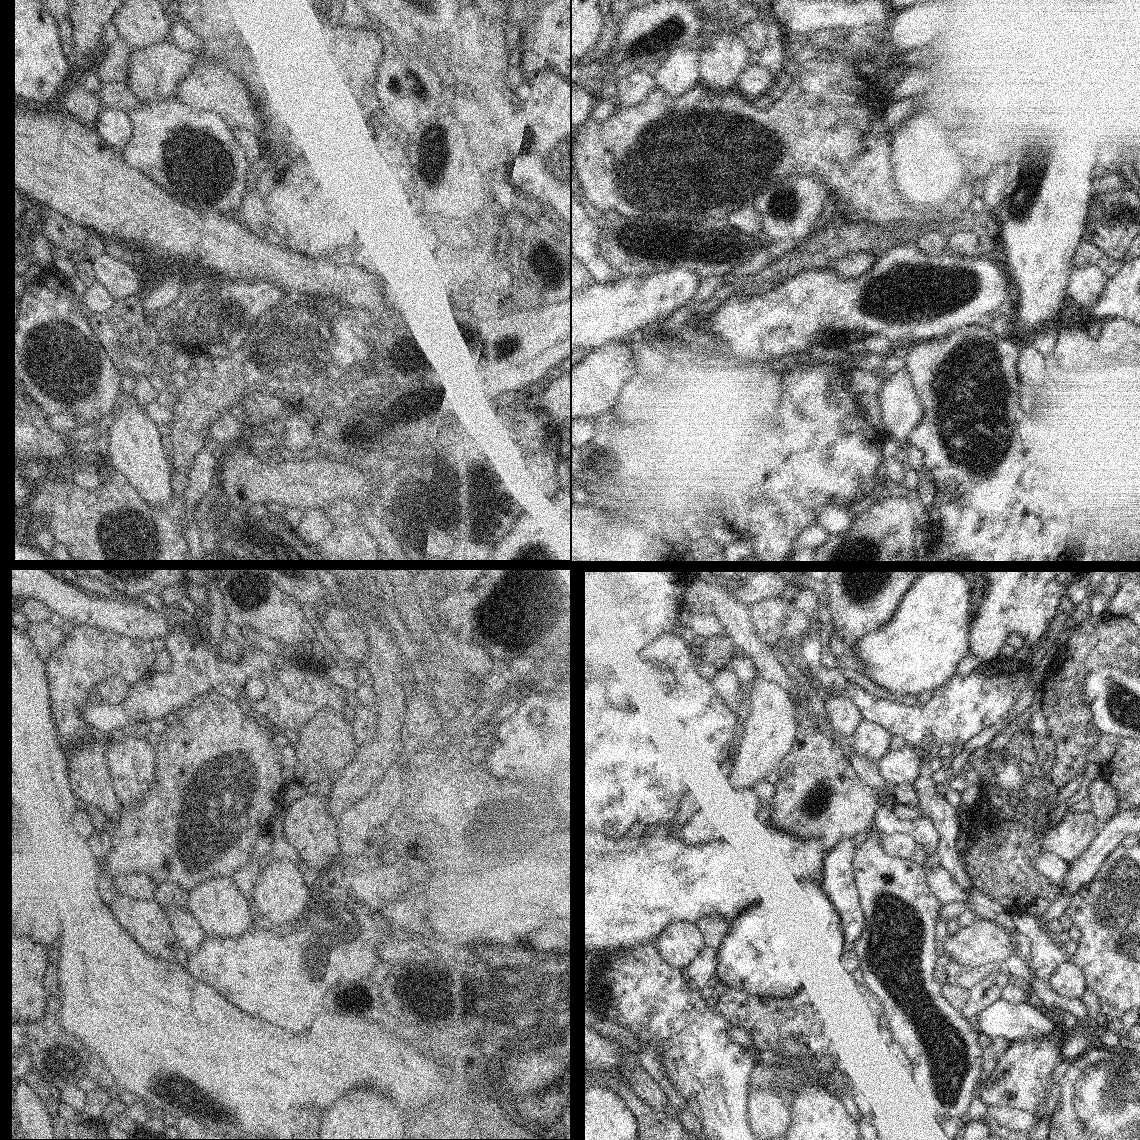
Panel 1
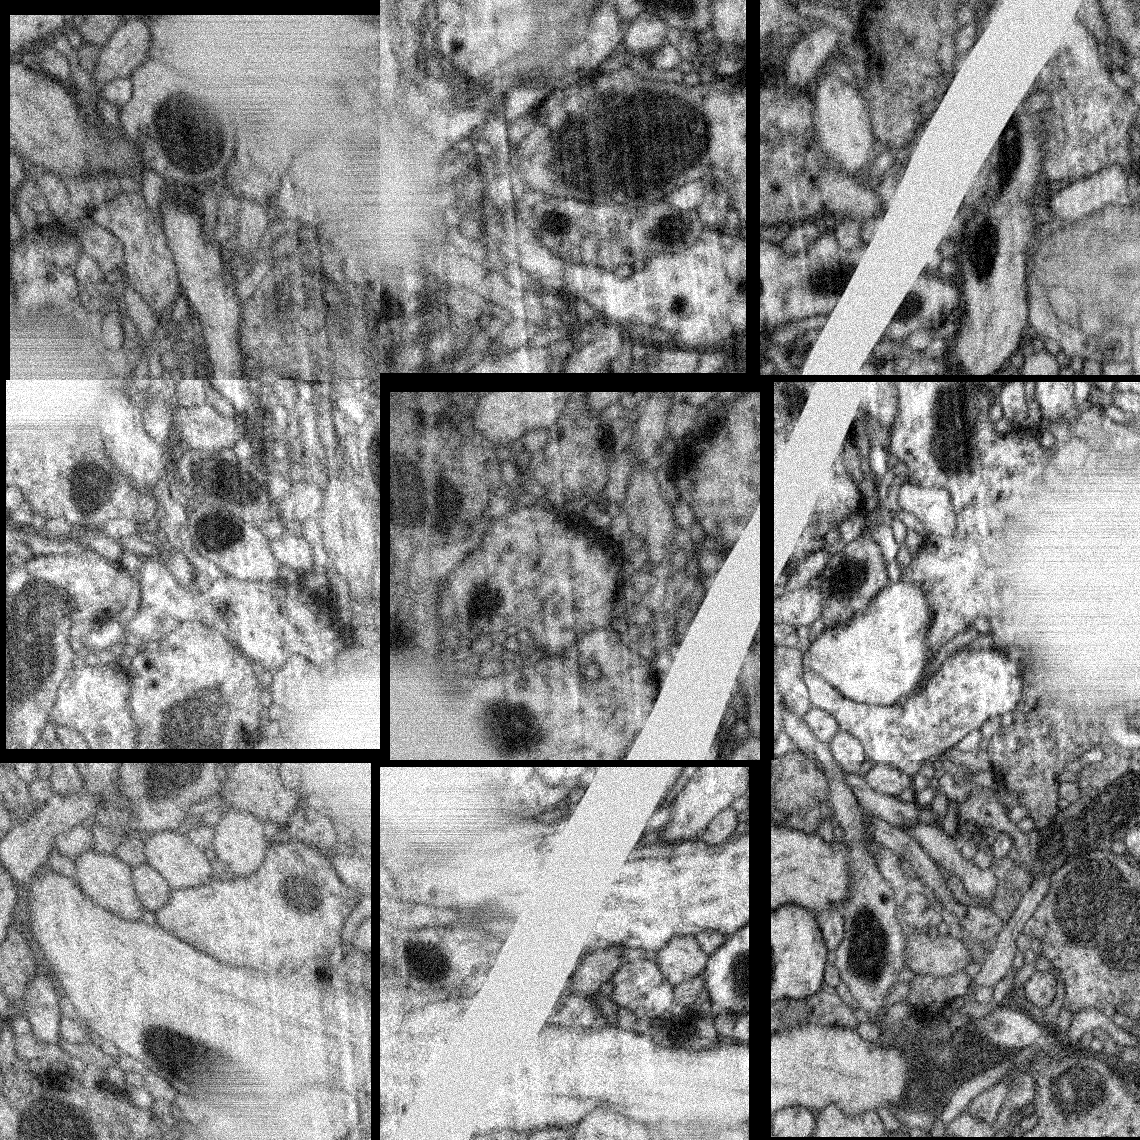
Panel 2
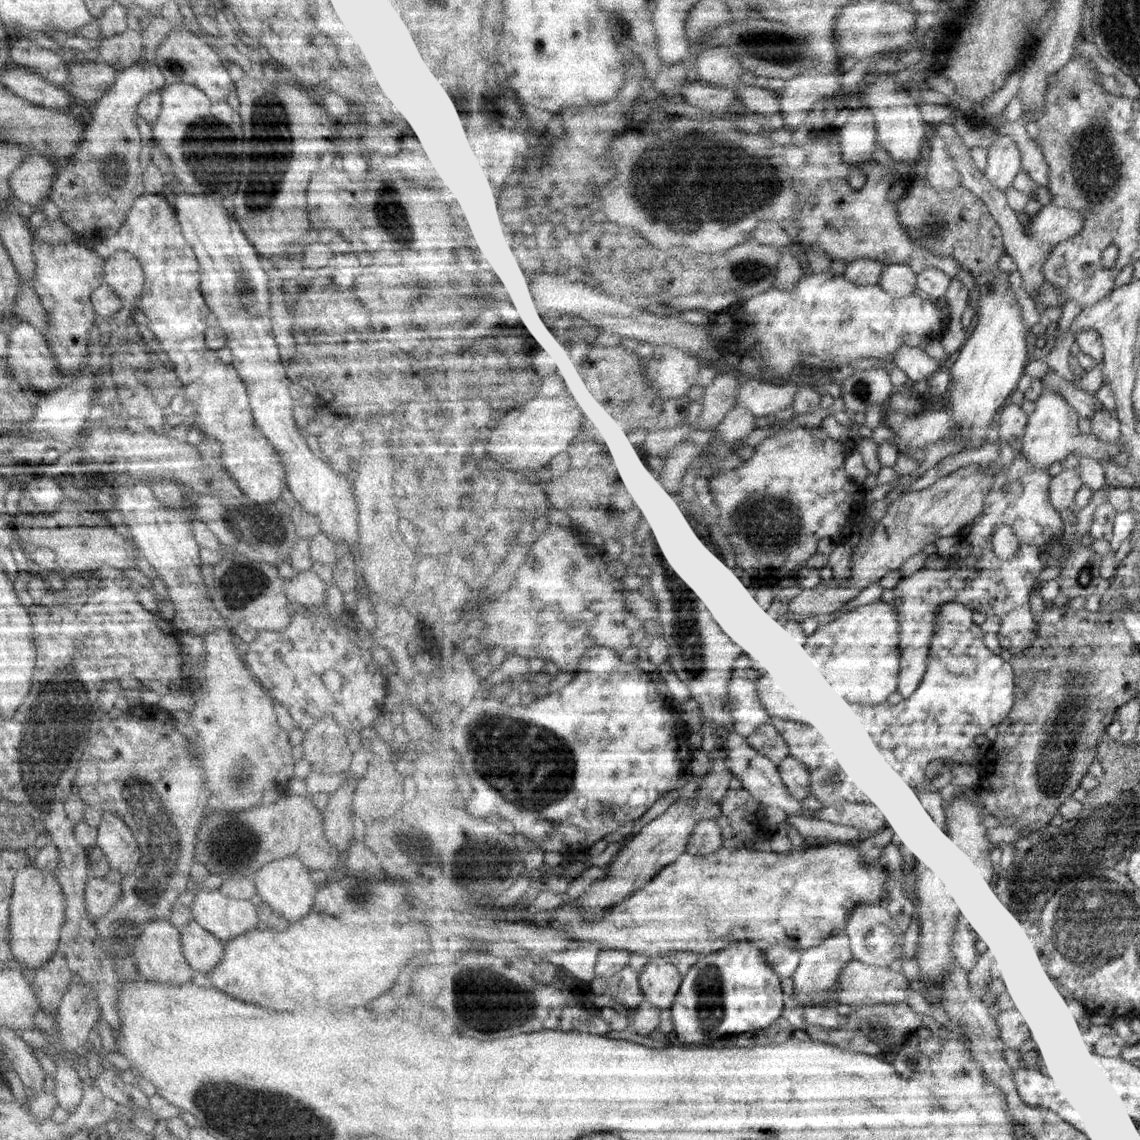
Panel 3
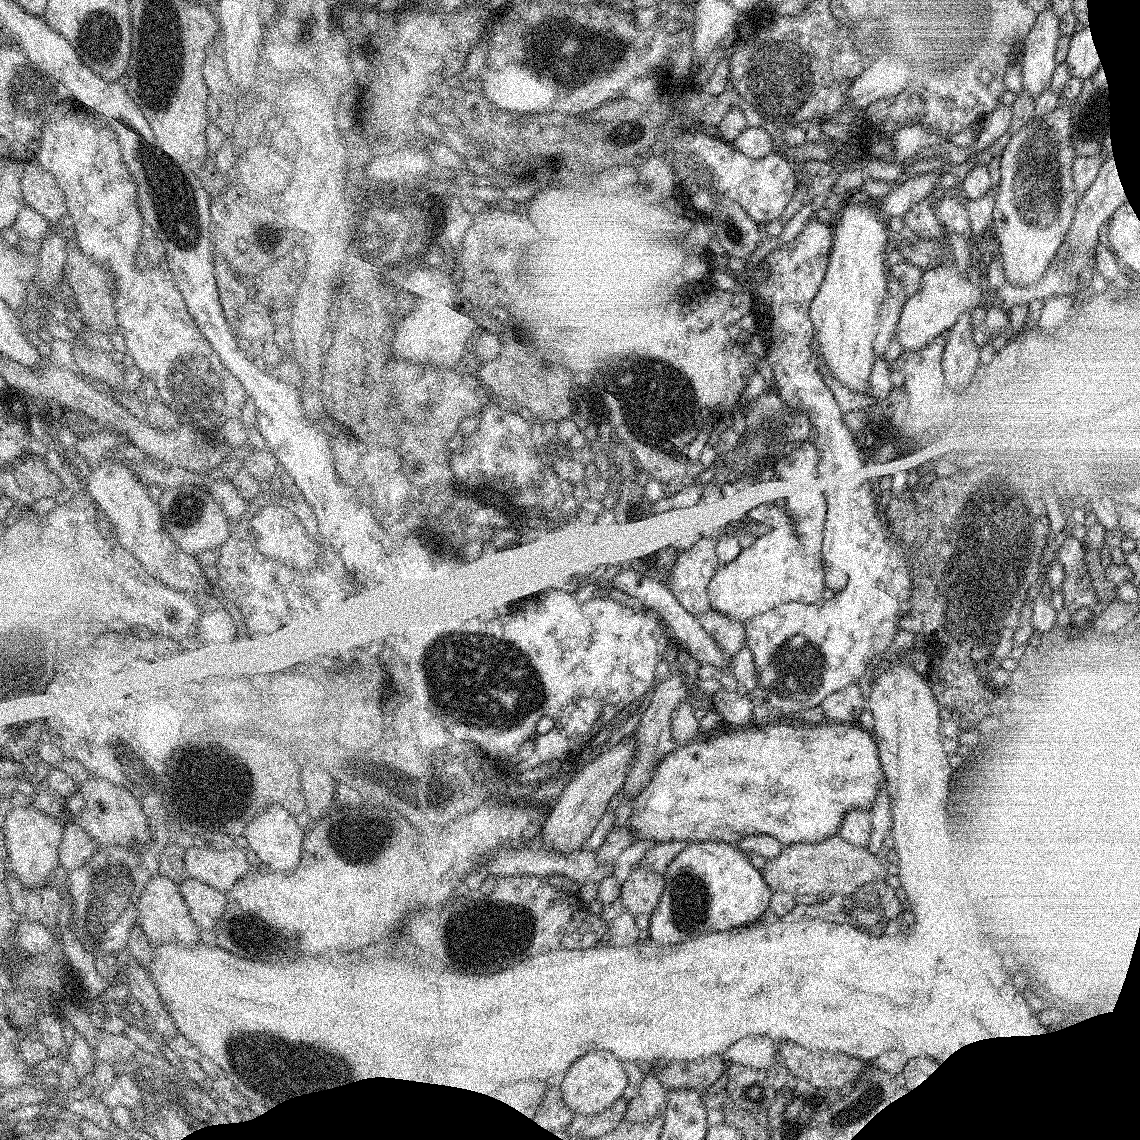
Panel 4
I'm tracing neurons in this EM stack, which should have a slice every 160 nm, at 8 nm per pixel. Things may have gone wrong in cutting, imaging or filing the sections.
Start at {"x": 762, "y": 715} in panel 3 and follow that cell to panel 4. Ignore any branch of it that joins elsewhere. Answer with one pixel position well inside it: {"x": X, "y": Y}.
{"x": 691, "y": 575}

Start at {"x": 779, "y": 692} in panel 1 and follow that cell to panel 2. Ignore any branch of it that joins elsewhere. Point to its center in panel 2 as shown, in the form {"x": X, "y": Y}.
{"x": 726, "y": 775}

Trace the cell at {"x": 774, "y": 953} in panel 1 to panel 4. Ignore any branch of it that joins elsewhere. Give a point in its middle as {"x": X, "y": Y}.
{"x": 712, "y": 888}

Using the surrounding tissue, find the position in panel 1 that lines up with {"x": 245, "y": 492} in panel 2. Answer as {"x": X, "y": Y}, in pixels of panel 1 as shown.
{"x": 278, "y": 545}

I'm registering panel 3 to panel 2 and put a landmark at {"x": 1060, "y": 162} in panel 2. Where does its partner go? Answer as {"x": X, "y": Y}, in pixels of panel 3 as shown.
{"x": 1076, "y": 174}

